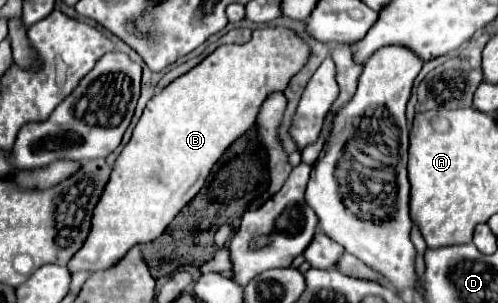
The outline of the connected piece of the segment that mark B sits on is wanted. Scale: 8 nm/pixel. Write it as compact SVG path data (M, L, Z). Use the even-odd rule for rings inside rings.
M286 26L258 28L252 40L246 44L218 46L198 66L184 76L176 78L164 90L160 90L144 108L130 142L120 152L110 182L94 208L94 226L86 246L68 262L70 272L78 270L106 270L118 262L130 250L130 246L152 242L158 238L172 218L202 190L212 166L220 160L226 148L238 140L246 130L256 124L256 116L272 92L284 92L290 78L296 76L310 58L310 46Z

